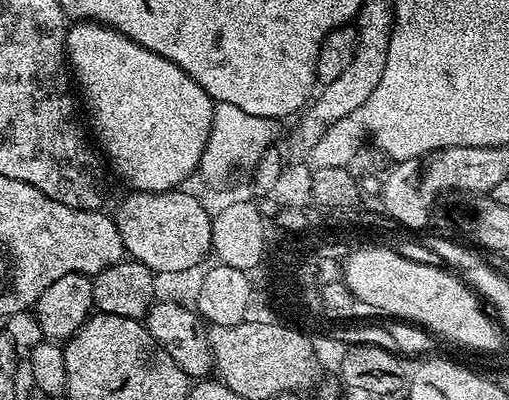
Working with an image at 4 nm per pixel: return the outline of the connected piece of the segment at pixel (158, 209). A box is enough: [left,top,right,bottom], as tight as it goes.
[113,188,212,274]

